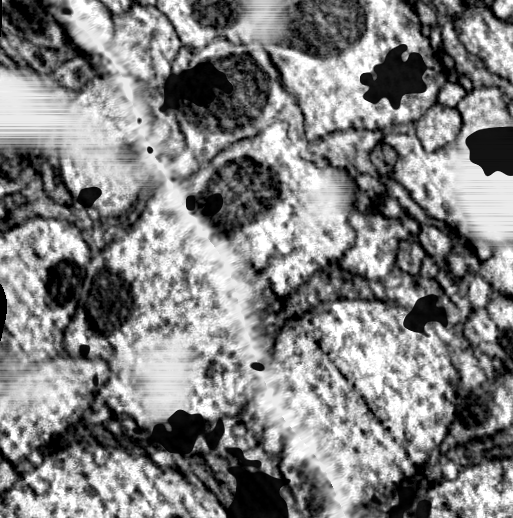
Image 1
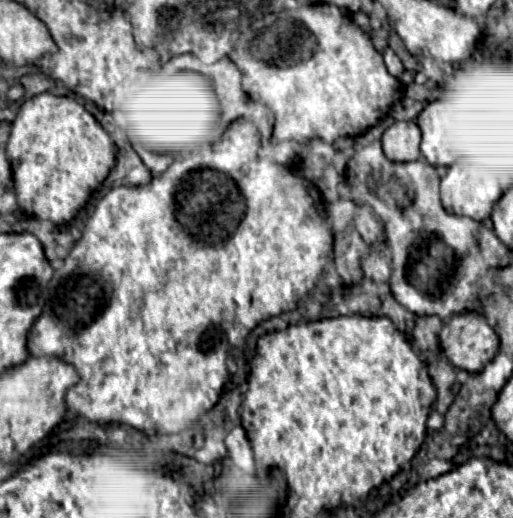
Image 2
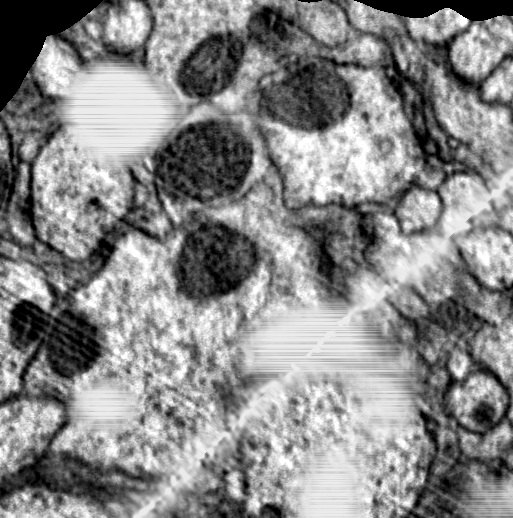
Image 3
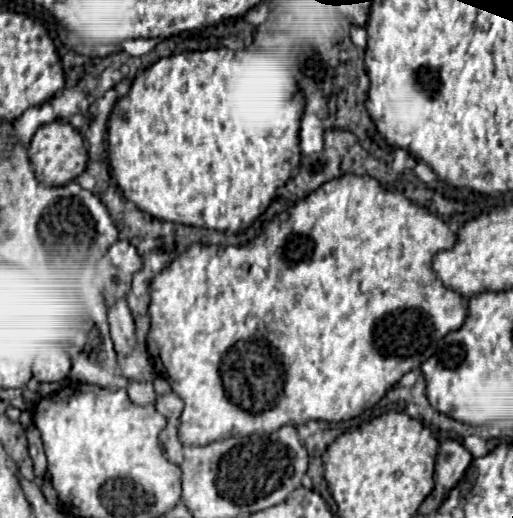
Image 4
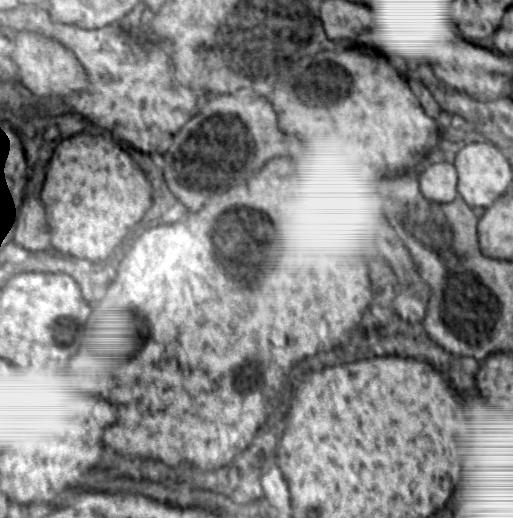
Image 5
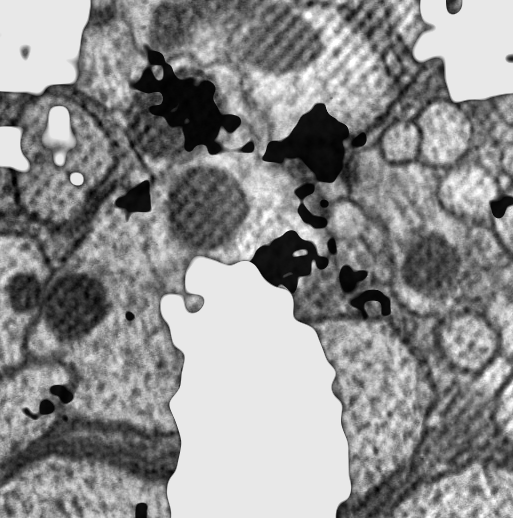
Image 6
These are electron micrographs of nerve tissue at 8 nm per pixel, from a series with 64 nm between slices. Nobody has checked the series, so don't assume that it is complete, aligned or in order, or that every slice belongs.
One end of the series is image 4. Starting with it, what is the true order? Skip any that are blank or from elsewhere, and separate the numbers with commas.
4, 5, 2, 6, 3, 1

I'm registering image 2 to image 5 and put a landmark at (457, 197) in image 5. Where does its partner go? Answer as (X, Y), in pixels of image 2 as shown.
(421, 156)

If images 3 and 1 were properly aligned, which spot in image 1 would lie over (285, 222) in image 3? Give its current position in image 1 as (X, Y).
(309, 149)

